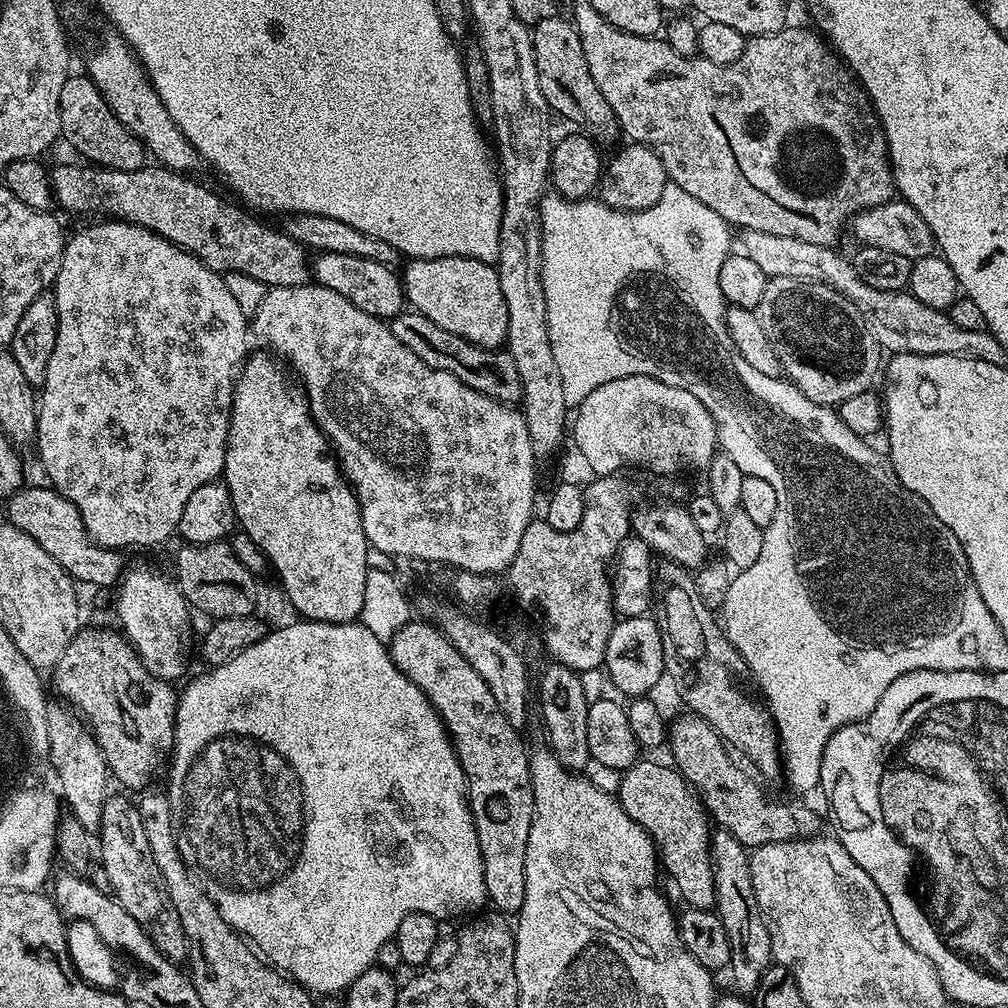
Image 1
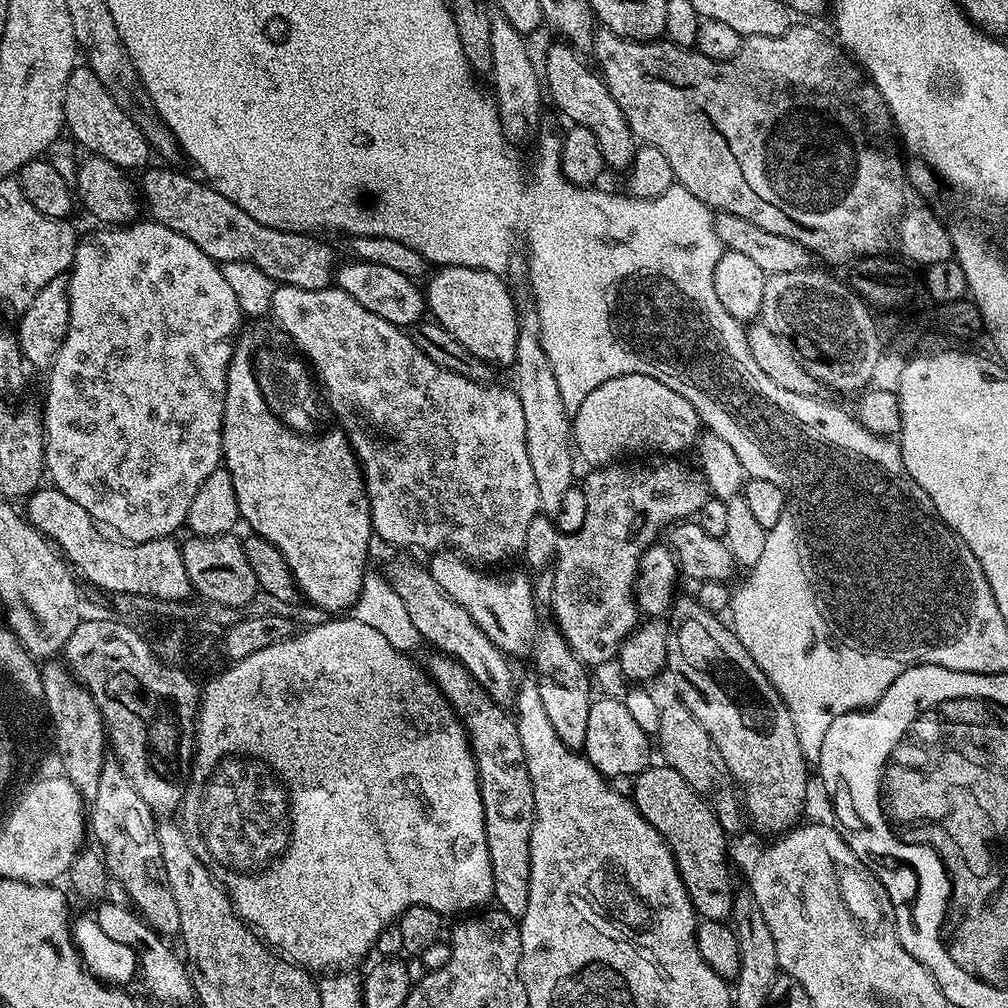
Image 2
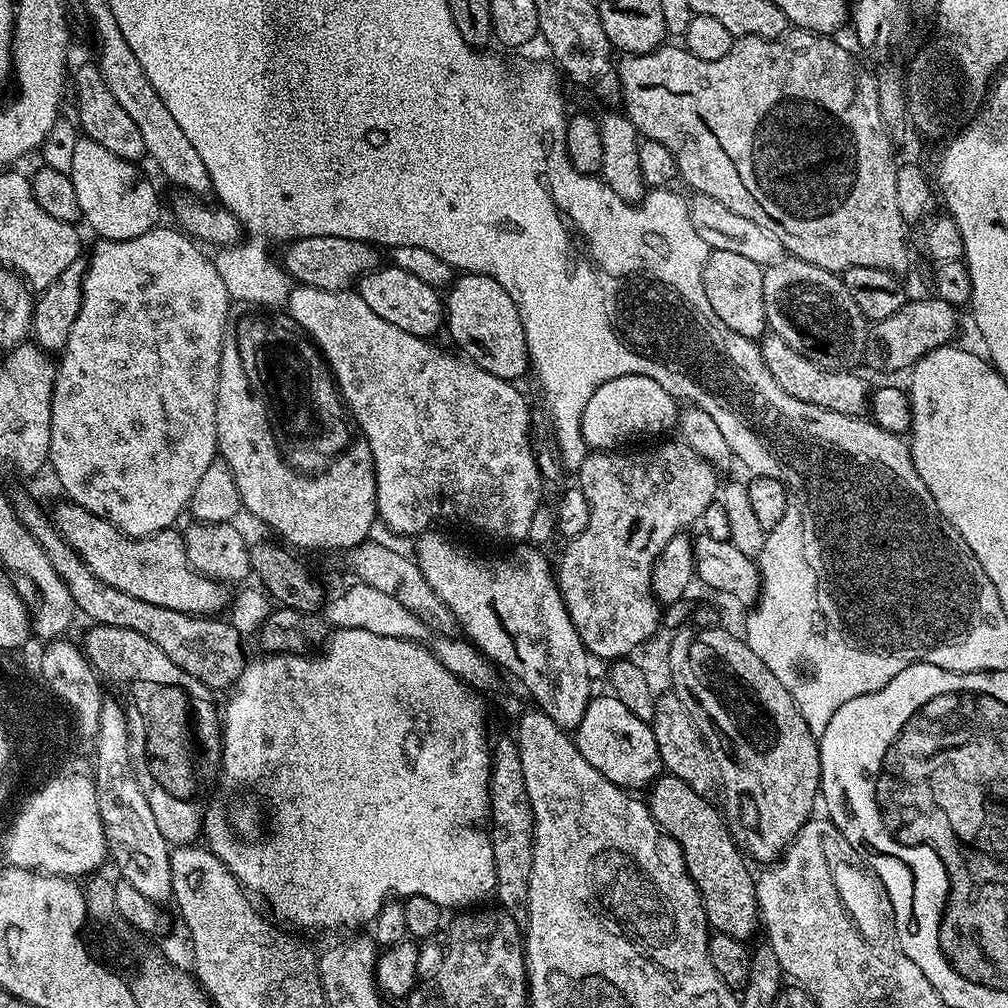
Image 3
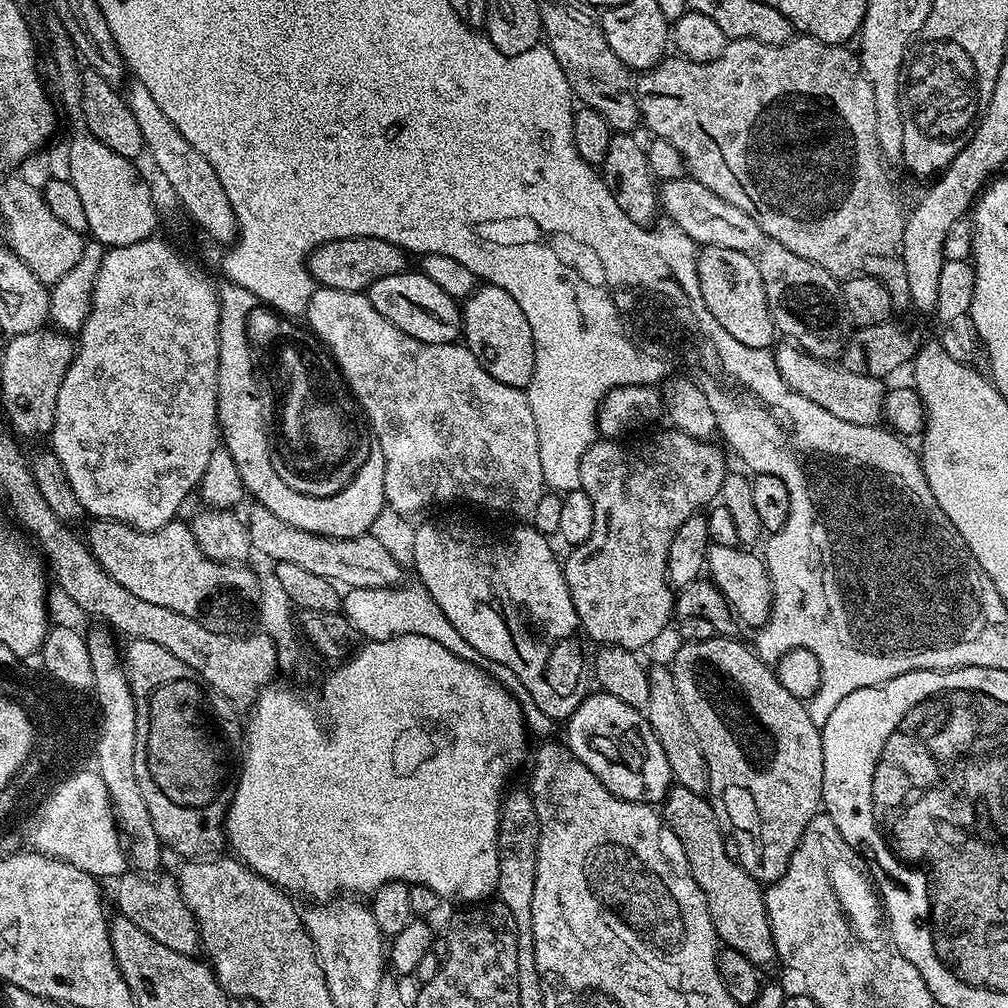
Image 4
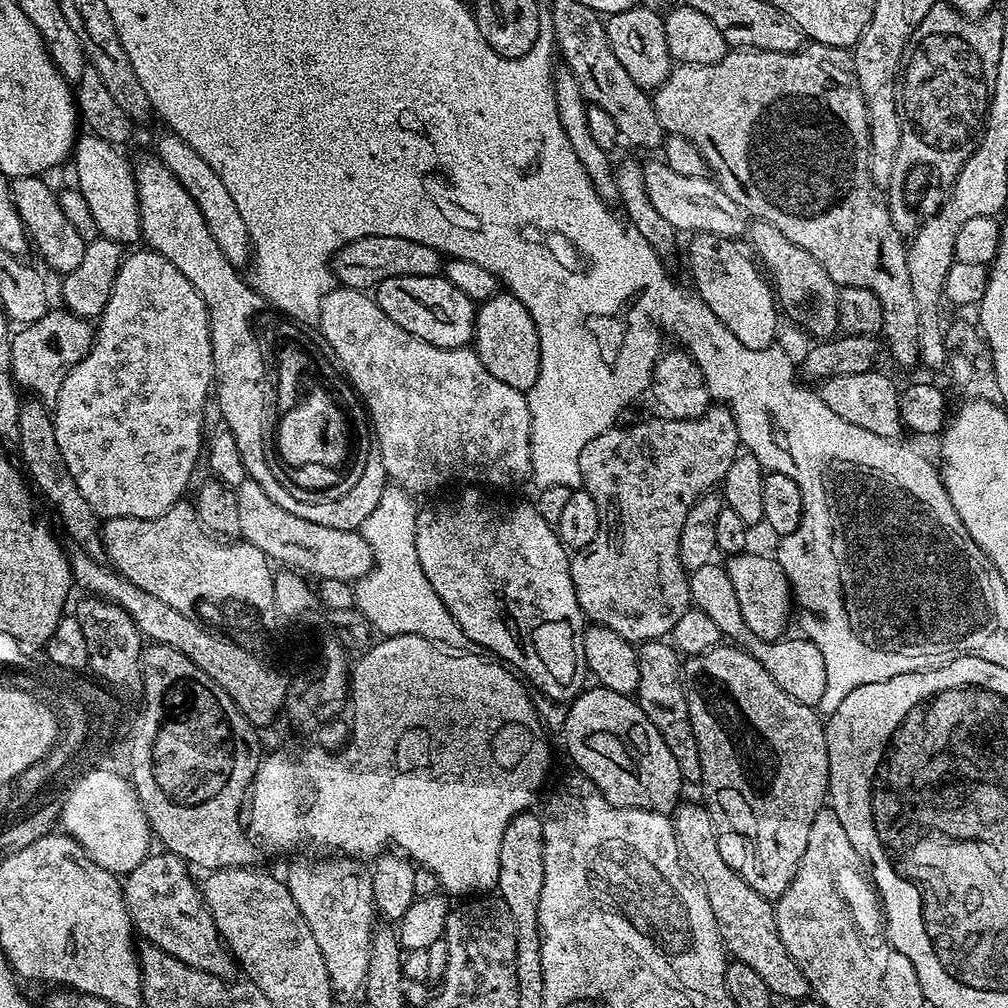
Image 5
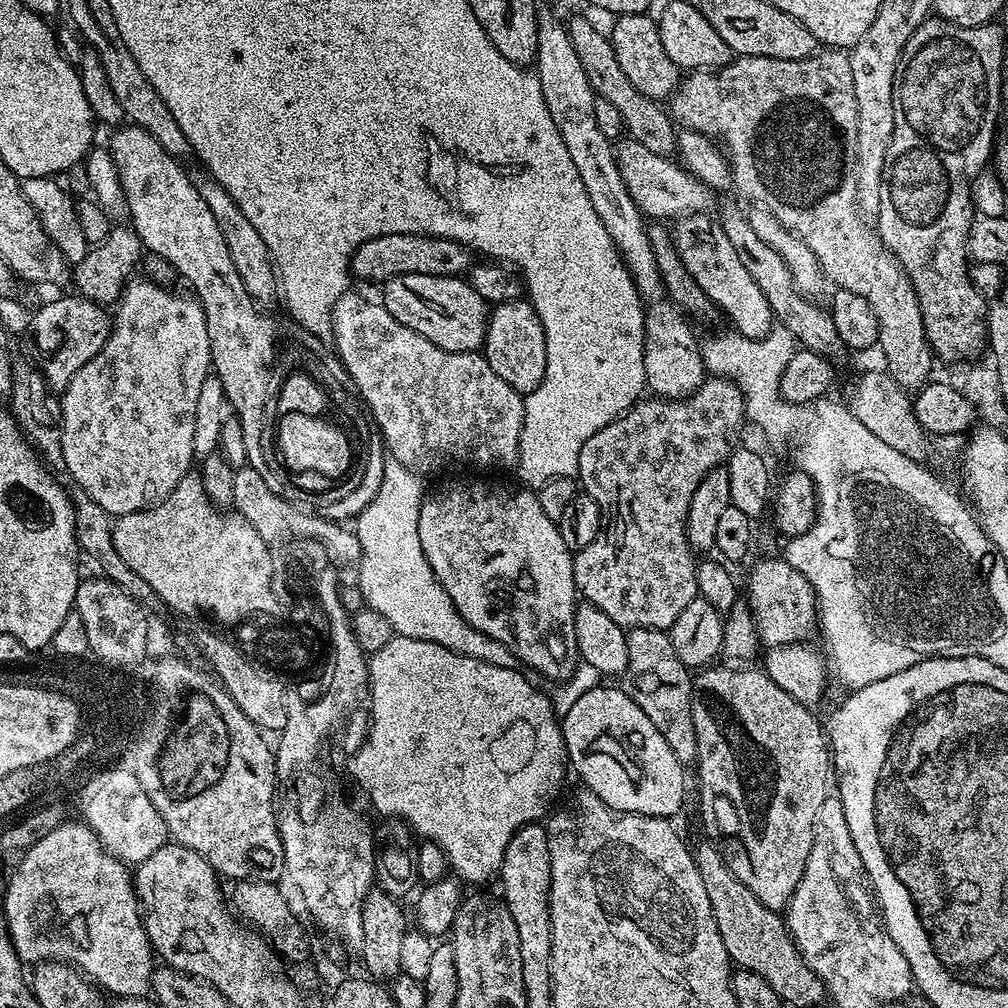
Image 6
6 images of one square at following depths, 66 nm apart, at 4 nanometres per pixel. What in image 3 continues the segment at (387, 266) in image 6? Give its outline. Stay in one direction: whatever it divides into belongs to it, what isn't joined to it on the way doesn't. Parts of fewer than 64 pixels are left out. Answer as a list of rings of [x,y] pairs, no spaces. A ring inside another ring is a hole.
[[[311,236],[291,241],[282,259],[282,267],[297,285],[327,292],[348,290],[367,272],[375,272],[382,260],[375,247],[366,240],[338,238],[337,236]]]

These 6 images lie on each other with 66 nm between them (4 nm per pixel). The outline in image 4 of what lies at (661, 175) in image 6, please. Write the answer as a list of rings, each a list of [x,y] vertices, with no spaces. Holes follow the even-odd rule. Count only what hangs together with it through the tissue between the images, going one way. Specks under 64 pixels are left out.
[[[691,178],[665,180],[659,185],[658,199],[663,211],[668,211],[667,219],[677,224],[697,246],[726,246],[730,250],[752,254],[765,243],[764,232],[750,214],[738,210],[738,206],[730,206],[726,198],[718,198],[718,194],[706,190],[702,182]]]

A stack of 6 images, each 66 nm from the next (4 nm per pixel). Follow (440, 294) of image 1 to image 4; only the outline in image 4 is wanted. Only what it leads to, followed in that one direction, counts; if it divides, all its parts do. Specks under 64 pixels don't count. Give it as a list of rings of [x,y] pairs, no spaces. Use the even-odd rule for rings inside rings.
[[[484,284],[463,301],[462,343],[478,358],[482,370],[506,386],[527,389],[530,378],[534,378],[534,334],[530,334],[530,322],[522,314],[522,306],[493,284]]]

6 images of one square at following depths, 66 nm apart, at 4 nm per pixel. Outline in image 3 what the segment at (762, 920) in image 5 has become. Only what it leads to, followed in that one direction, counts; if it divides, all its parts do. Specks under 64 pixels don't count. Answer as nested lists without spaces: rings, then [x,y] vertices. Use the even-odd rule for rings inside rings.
[[[661,774],[652,781],[646,792],[646,803],[656,825],[680,844],[686,870],[702,898],[709,929],[730,938],[751,941],[760,924],[756,882],[753,873],[748,873],[744,865],[745,853],[728,832],[721,809],[717,805],[715,808],[709,797],[694,794],[682,778],[667,774]]]

